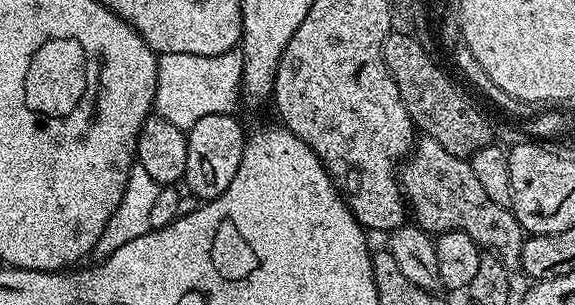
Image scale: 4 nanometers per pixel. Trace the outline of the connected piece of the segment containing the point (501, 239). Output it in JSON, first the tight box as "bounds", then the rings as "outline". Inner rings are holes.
{"bounds":[400,136,524,267],"outline":[[[419,136],[410,156],[400,166],[400,184],[413,224],[426,233],[437,235],[463,229],[478,244],[479,249],[489,251],[508,267],[519,264],[524,231],[507,206],[496,203],[484,192],[467,158],[444,151],[436,139]]]}

